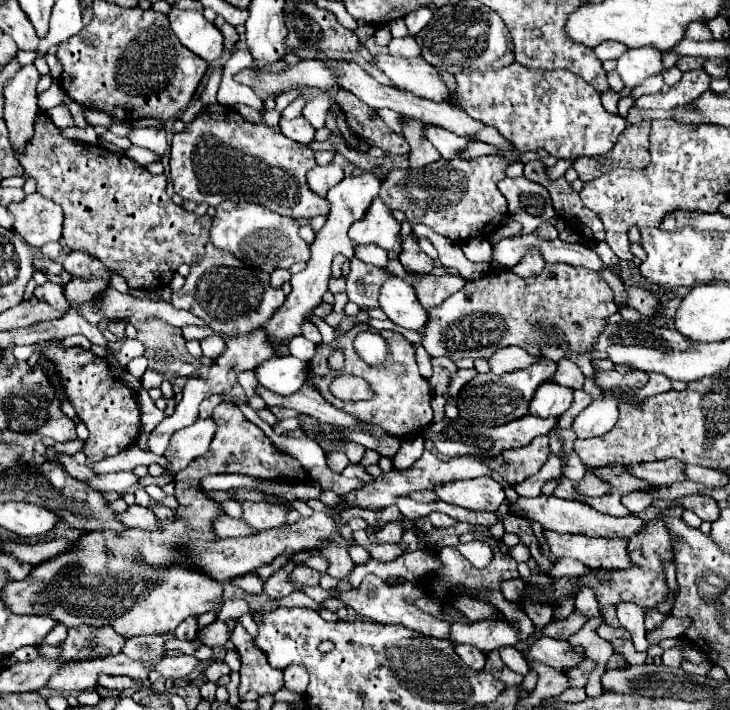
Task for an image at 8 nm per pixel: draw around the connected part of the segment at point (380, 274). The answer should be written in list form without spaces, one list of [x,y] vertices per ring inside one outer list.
[[[352,257],[350,263],[350,275],[346,277],[348,299],[358,307],[378,307],[378,289],[392,275],[386,269],[356,261],[356,257]]]

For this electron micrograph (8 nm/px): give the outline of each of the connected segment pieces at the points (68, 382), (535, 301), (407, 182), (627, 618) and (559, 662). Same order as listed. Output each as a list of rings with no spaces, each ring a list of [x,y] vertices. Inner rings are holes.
[[[52,341],[42,353],[46,353],[56,363],[66,395],[72,397],[76,415],[86,423],[90,431],[90,437],[86,439],[84,445],[84,453],[92,463],[116,455],[122,449],[136,443],[140,429],[140,409],[138,409],[136,393],[110,375],[110,365],[106,363],[106,359],[80,347],[72,347],[72,349],[54,347]]]
[[[552,263],[546,265],[544,271],[536,277],[530,279],[522,279],[516,273],[510,271],[490,271],[480,279],[468,281],[458,293],[454,293],[452,297],[448,297],[442,305],[432,307],[428,311],[428,323],[424,325],[424,329],[420,331],[422,335],[422,345],[424,349],[432,355],[432,357],[452,357],[452,361],[460,361],[464,357],[470,359],[480,359],[480,357],[490,357],[492,353],[496,353],[496,349],[502,347],[510,347],[510,345],[518,345],[522,349],[526,349],[532,355],[540,355],[538,347],[542,343],[552,343],[558,345],[556,333],[552,331],[552,327],[560,327],[566,335],[566,341],[570,343],[572,351],[578,353],[590,353],[592,345],[596,343],[598,333],[602,331],[602,327],[606,325],[606,319],[616,313],[616,303],[614,303],[614,293],[608,287],[608,283],[596,273],[596,271],[588,271],[588,269],[576,269],[572,265],[564,265],[564,263]],[[542,323],[548,333],[550,339],[546,341],[546,337],[538,335],[534,325]]]
[[[484,155],[470,161],[440,159],[426,169],[394,169],[378,195],[390,209],[406,213],[410,223],[424,223],[450,241],[464,243],[472,237],[490,237],[506,217],[506,201],[496,185],[506,177],[508,165],[502,155]]]
[[[620,603],[618,605],[618,621],[624,629],[628,629],[632,633],[636,651],[646,651],[648,649],[646,627],[644,627],[646,611],[648,609],[642,607],[642,605],[632,605],[632,603]]]
[[[540,637],[534,645],[528,647],[528,659],[540,661],[544,665],[558,669],[558,671],[568,671],[568,669],[576,667],[584,659],[584,655],[574,653],[568,641]]]

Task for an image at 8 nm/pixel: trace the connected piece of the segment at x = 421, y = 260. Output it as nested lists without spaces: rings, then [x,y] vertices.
[[[414,235],[402,241],[400,263],[404,265],[404,269],[410,269],[412,273],[420,273],[420,275],[428,275],[434,269],[434,261],[418,247]]]

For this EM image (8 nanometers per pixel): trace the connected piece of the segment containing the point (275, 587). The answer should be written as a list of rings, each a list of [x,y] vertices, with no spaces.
[[[276,571],[266,583],[264,583],[264,593],[272,599],[280,599],[280,597],[286,597],[290,595],[292,591],[296,591],[296,585],[292,585],[288,581],[288,573],[284,571]]]

